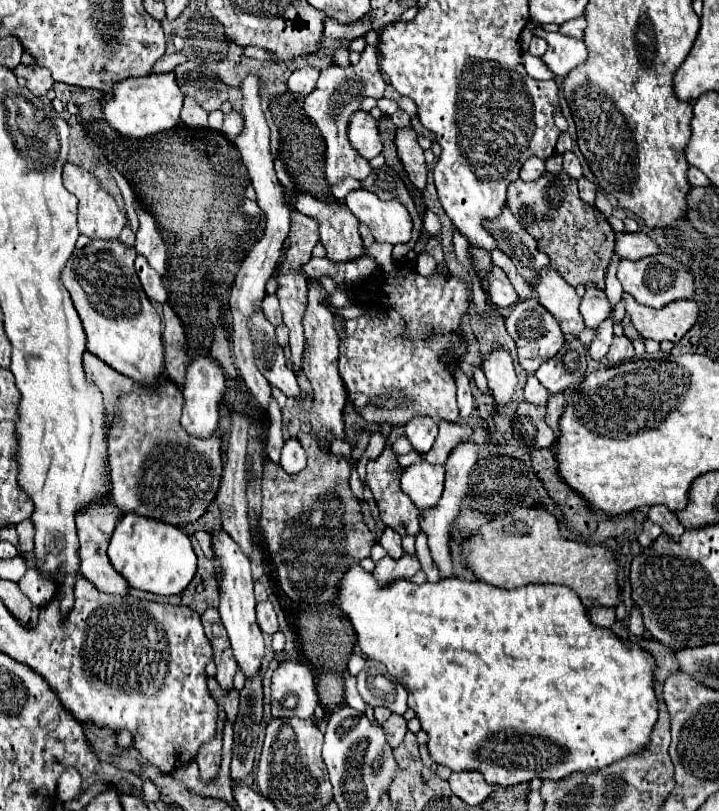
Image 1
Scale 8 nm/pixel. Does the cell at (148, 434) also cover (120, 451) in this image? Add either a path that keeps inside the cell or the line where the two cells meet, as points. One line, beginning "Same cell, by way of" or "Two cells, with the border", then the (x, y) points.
Same cell, by way of (137, 457)

